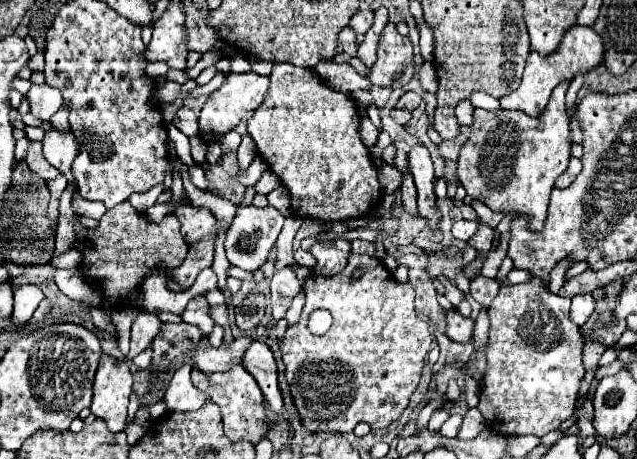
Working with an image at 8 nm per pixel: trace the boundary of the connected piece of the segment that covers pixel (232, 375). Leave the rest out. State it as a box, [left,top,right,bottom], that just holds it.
[208,365,268,443]

